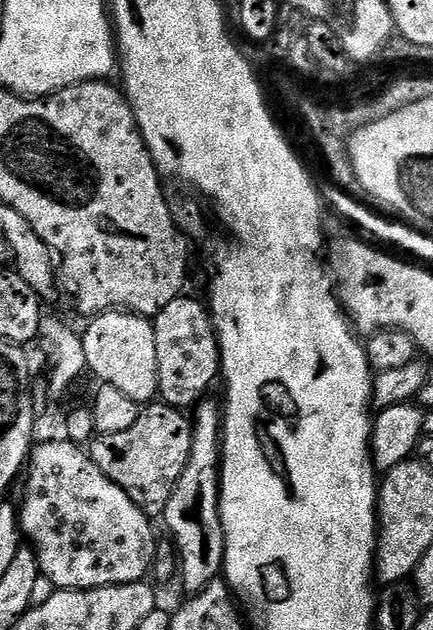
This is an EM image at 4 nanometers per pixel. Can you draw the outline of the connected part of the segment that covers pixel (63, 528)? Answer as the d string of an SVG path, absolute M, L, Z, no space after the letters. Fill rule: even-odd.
M42 442L33 448L26 462L26 477L28 473L28 482L24 485L24 506L19 506L20 532L23 540L31 548L36 550L36 561L40 565L40 571L45 582L49 581L52 587L56 589L101 589L111 585L125 585L126 583L138 583L145 580L153 572L156 564L156 547L158 536L152 530L153 522L147 517L140 508L118 487L118 483L111 481L94 463L91 452L87 448L81 447L77 442Z

